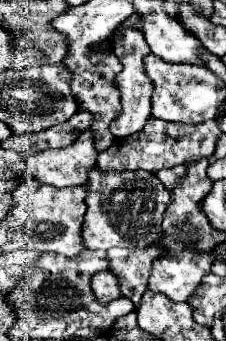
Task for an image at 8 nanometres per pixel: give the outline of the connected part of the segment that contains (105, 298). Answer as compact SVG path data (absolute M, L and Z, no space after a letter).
M108 268L108 270L100 270L92 276L92 292L96 296L96 300L100 300L100 304L110 304L112 300L118 300L122 296L120 292L120 278Z

